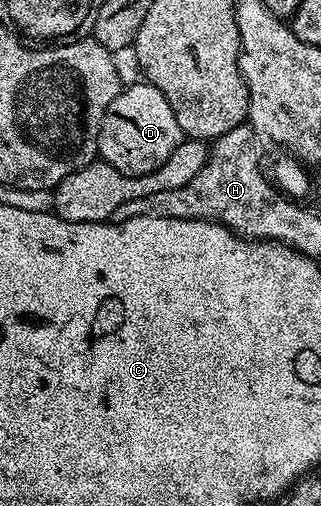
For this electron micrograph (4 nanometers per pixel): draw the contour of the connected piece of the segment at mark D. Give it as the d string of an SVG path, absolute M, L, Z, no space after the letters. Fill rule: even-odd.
M138 81L130 83L111 101L101 122L97 138L97 154L124 175L146 175L159 169L183 142L179 121L167 105L167 97L151 84Z

